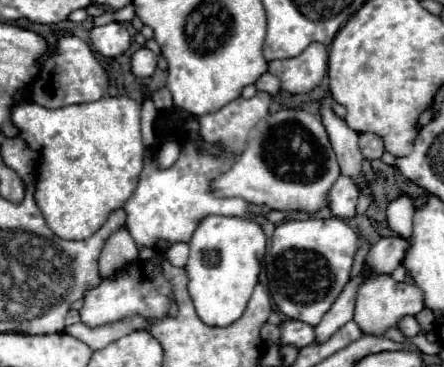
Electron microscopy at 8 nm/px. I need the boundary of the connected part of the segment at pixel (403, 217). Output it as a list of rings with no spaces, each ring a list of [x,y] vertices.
[[[407,195],[397,197],[387,207],[389,227],[397,235],[401,235],[403,239],[411,237],[411,231],[413,231],[413,213],[415,213],[415,209],[413,209],[413,203],[411,203],[411,199]]]

